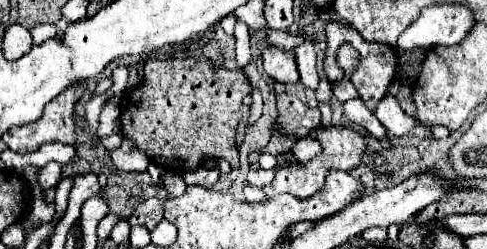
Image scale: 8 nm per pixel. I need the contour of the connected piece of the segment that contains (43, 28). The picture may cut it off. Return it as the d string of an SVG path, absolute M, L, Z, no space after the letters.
M36 25L36 27L30 29L30 35L32 35L32 41L36 45L40 45L40 43L44 43L50 37L58 39L62 35L62 29L58 25Z

